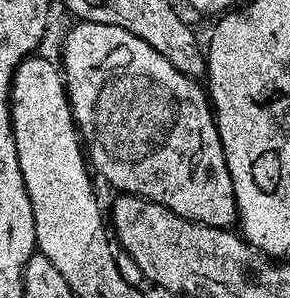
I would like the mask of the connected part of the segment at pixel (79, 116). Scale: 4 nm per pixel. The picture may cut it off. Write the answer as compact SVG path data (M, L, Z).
M84 22L78 23L76 26L78 28L71 29L69 37L65 40L63 75L69 94L69 107L73 110L73 118L77 121L77 131L81 133L88 159L91 161L96 175L98 177L101 175L111 187L118 188L116 190L118 193L140 196L142 200L155 202L159 206L171 210L179 218L190 220L192 224L202 224L208 228L232 229L239 220L235 186L231 182L231 170L227 166L223 142L217 129L217 117L213 114L206 89L198 81L187 78L179 70L175 70L175 66L171 66L171 62L167 62L167 58L163 58L163 54L159 54L154 48L147 46L147 42L135 38L135 34L131 34L119 26L103 26L102 24L86 24Z

